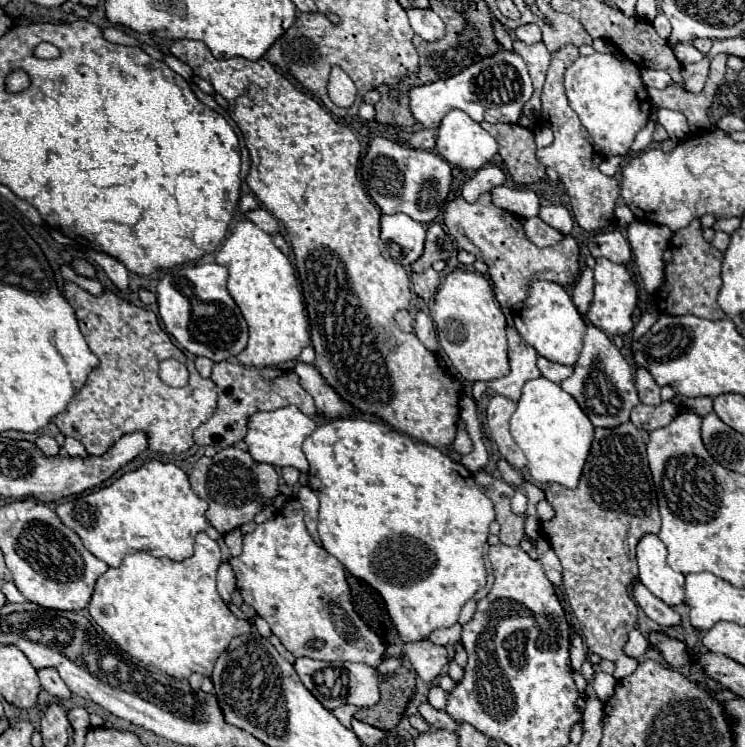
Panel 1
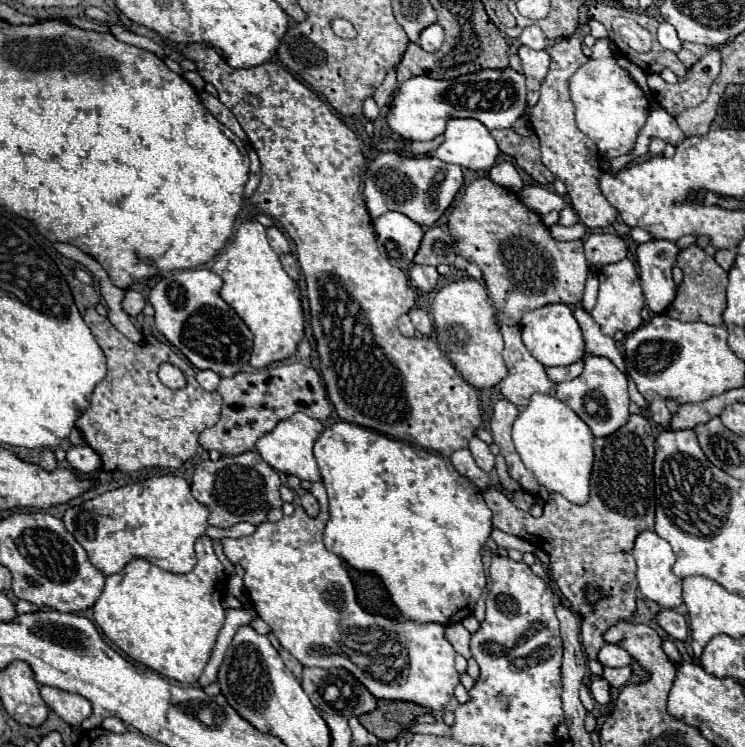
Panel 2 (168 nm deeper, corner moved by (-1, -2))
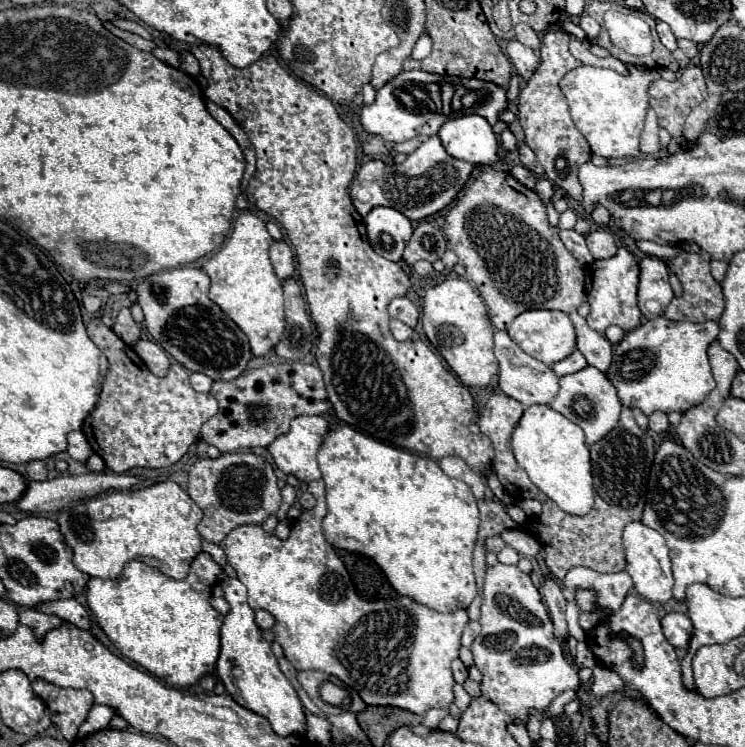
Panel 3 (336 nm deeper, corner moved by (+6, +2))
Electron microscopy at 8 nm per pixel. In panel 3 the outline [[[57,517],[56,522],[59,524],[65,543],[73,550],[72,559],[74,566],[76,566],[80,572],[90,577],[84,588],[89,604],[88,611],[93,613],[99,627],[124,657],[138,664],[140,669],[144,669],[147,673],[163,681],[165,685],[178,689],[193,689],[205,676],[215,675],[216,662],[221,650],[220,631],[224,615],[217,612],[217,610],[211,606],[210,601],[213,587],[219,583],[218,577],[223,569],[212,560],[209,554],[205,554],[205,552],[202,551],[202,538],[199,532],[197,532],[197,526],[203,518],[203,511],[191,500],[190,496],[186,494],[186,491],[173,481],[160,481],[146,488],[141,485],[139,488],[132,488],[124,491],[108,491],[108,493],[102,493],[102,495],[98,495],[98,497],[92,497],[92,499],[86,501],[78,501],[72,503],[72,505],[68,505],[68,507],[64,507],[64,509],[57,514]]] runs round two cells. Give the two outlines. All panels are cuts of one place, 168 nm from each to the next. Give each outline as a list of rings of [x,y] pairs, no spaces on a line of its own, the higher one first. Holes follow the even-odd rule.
[[[160,481],[149,487],[108,491],[64,507],[56,522],[73,550],[73,564],[89,577],[113,580],[132,560],[147,562],[173,581],[185,580],[202,548],[197,526],[203,511],[176,482]]]
[[[201,551],[199,555],[193,559],[193,563],[191,564],[191,569],[187,575],[185,580],[177,580],[173,581],[173,578],[169,578],[169,576],[165,576],[163,572],[159,572],[157,568],[153,568],[153,566],[148,565],[147,562],[132,560],[128,562],[127,565],[123,568],[123,573],[119,578],[115,578],[113,580],[103,580],[101,578],[93,578],[90,577],[89,581],[85,585],[84,592],[86,593],[87,602],[88,602],[88,611],[93,613],[96,622],[99,627],[105,633],[106,636],[109,637],[109,640],[113,643],[115,648],[118,648],[119,652],[129,660],[132,660],[135,664],[140,666],[140,669],[144,669],[147,673],[152,674],[152,676],[157,677],[160,681],[163,681],[165,685],[169,685],[170,687],[178,688],[178,689],[193,689],[195,685],[200,683],[200,680],[207,675],[215,675],[216,673],[216,662],[219,658],[219,653],[221,650],[220,646],[220,631],[221,625],[223,624],[224,615],[220,612],[217,612],[213,606],[211,606],[211,597],[213,587],[219,583],[219,574],[221,574],[223,569],[219,567],[219,564],[214,562],[209,556],[209,554],[205,554],[205,552]]]

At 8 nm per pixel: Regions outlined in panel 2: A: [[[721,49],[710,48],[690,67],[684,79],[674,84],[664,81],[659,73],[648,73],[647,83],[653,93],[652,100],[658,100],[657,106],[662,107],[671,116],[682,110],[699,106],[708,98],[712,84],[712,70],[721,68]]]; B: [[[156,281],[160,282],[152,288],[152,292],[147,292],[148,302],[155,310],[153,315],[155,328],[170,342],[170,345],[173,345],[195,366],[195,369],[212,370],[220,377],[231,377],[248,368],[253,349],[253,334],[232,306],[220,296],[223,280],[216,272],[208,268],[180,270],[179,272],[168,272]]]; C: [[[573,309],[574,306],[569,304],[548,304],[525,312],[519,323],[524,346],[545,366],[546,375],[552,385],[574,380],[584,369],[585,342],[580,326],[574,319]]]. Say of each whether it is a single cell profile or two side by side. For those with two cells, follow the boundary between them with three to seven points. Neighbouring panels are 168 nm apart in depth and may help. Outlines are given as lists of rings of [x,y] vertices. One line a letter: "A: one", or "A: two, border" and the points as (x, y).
A: one
B: one
C: two, border (582, 361), (578, 360), (567, 365), (545, 367)

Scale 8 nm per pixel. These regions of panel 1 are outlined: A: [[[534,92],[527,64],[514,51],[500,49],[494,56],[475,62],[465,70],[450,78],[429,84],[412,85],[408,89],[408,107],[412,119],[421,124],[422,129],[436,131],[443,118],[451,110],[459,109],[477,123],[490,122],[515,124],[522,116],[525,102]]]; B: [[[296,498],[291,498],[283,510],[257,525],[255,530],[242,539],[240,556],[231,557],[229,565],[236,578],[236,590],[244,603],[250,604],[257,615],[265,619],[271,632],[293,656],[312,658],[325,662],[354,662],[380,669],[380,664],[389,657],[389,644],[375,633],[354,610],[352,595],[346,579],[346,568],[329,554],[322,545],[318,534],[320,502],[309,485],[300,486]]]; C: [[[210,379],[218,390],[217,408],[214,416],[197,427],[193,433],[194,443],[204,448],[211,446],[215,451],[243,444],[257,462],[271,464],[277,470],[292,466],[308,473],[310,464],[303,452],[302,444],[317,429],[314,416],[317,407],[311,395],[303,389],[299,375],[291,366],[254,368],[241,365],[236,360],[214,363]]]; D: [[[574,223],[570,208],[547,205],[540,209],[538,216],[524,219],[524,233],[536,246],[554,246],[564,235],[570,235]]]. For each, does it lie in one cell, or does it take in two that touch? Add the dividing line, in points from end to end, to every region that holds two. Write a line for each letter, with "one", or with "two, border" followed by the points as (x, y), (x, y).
A: one
B: two, border (295, 499), (301, 505), (304, 525), (308, 533), (319, 544)
C: two, border (313, 418), (294, 404), (270, 411), (257, 411), (247, 420), (243, 443)
D: two, border (537, 216), (558, 229), (563, 235)

